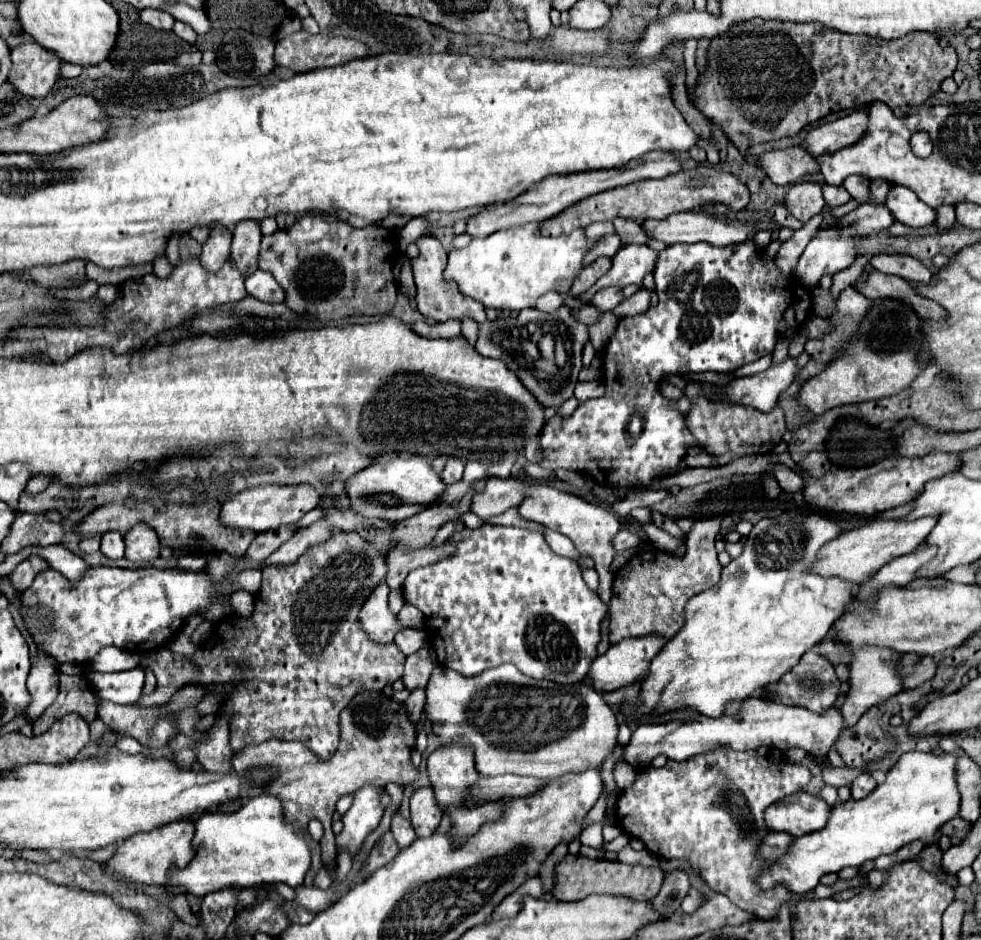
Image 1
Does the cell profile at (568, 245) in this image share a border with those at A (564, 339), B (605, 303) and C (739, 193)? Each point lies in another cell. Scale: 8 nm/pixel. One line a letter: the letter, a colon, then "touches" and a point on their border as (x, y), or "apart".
A: touches (522, 309)
B: apart
C: touches (555, 235)

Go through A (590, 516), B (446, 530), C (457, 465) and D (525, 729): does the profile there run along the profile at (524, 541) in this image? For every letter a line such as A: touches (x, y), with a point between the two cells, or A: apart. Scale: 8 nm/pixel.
A: touches (598, 596)
B: touches (456, 532)
C: apart
D: touches (516, 668)

